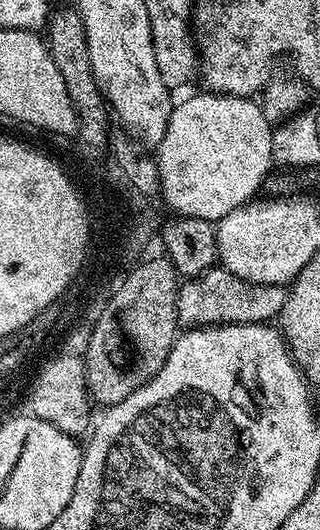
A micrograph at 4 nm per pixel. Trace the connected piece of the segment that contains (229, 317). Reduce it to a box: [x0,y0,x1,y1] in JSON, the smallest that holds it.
[177,265,288,328]

